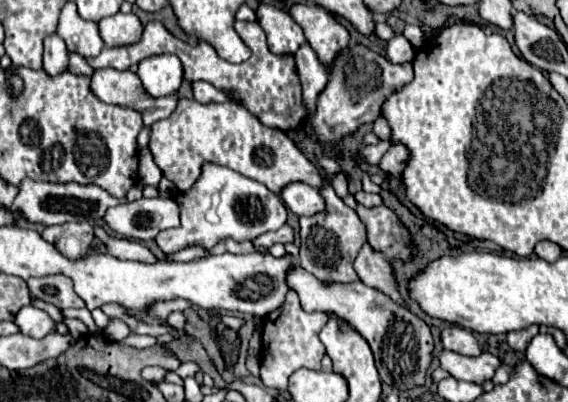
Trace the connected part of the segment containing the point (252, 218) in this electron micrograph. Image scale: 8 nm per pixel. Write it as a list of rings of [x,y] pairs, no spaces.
[[[206,163],[196,185],[176,195],[180,203],[180,227],[166,229],[156,235],[156,243],[164,253],[176,253],[190,245],[202,245],[212,249],[222,239],[252,241],[254,237],[276,231],[286,223],[286,207],[278,195],[274,195],[266,185],[252,181],[228,167]]]

